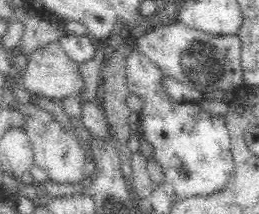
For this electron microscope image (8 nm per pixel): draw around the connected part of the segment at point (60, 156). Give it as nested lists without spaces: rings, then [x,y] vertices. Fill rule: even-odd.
[[[19,102],[17,109],[22,114],[28,114],[24,129],[32,145],[34,163],[47,173],[49,181],[54,184],[79,184],[85,178],[83,170],[85,166],[85,152],[80,144],[79,137],[71,129],[64,128],[52,114],[33,103],[22,104]]]

